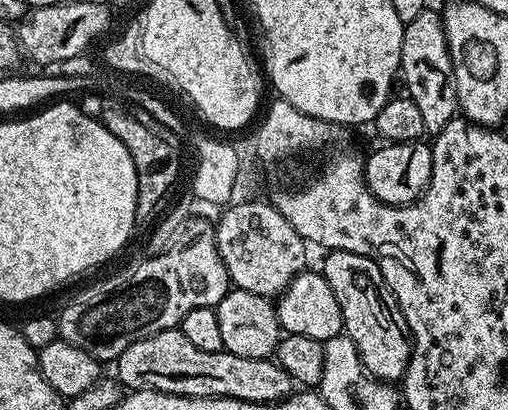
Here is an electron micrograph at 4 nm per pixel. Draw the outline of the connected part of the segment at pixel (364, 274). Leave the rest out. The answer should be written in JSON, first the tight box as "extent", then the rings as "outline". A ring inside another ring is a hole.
{"extent":[319,251,413,381],"outline":[[[346,251],[324,252],[325,260],[319,266],[327,285],[331,285],[331,293],[335,293],[335,301],[339,301],[339,309],[343,313],[343,331],[351,341],[355,341],[355,349],[361,358],[361,364],[374,379],[382,381],[404,380],[405,370],[413,352],[413,341],[409,326],[391,293],[389,286],[383,281],[383,273],[373,259],[363,257],[359,253]]]}

